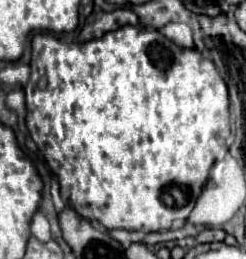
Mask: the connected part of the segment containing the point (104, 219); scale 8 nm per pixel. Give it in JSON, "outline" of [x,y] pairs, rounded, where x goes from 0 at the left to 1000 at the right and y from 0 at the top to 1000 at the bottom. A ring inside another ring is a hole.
{"outline":[[[496,100],[480,116],[431,124],[398,154],[366,162],[256,166],[220,139],[154,131],[130,147],[130,301],[106,324],[106,486],[122,502],[130,541],[171,579],[179,610],[195,618],[203,649],[244,695],[244,741],[260,780],[301,803],[333,842],[390,849],[423,880],[512,880],[512,888],[569,888],[569,896],[642,896],[659,880],[691,880],[707,849],[756,849],[780,819],[797,764],[821,741],[829,703],[846,695],[846,664],[862,633],[886,610],[911,610],[927,587],[919,541],[935,525],[935,386],[927,386],[927,340],[902,309],[878,247],[837,224],[797,185],[740,185],[707,170],[691,147],[675,147],[642,116],[593,116],[569,100]]]}

